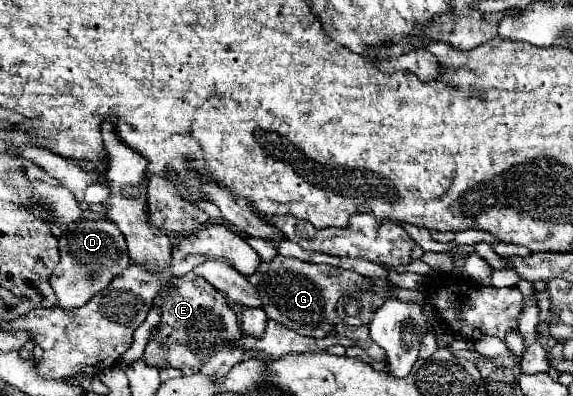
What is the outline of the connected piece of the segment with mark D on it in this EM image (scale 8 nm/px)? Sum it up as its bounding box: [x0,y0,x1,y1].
[50,220,130,308]

